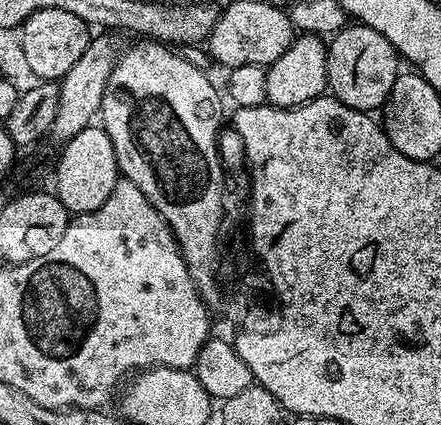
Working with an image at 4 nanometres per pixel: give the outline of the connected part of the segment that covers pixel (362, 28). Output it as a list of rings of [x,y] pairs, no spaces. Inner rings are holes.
[[[351,23],[335,32],[326,50],[326,86],[329,95],[352,106],[352,110],[373,113],[386,103],[400,71],[400,57],[394,47],[367,24]]]

